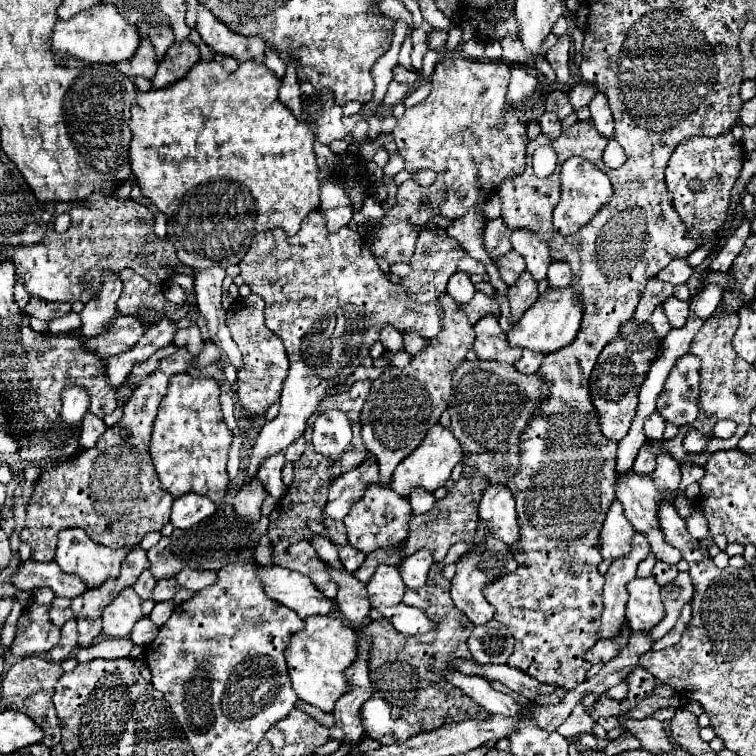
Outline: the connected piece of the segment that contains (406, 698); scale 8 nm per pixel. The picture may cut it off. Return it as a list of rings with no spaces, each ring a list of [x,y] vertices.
[[[435,563],[431,567],[431,579],[427,587],[406,590],[403,602],[423,609],[427,617],[431,617],[431,621],[437,625],[425,635],[405,637],[403,633],[395,631],[395,627],[385,617],[373,621],[363,629],[363,635],[373,639],[373,653],[369,663],[373,695],[361,707],[361,721],[365,733],[371,739],[377,739],[381,745],[403,743],[417,733],[433,731],[449,723],[491,717],[479,703],[449,683],[443,675],[447,669],[455,671],[455,659],[473,661],[467,649],[467,639],[475,625],[471,625],[471,621],[455,607],[449,595],[449,587],[451,581],[441,575],[439,565]]]

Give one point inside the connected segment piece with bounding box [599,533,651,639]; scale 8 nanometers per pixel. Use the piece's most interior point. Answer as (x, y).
(621, 571)

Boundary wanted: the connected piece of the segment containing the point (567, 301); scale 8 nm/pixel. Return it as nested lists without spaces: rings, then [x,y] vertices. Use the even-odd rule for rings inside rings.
[[[571,287],[565,289],[547,289],[525,313],[523,317],[507,331],[507,341],[513,347],[523,347],[531,351],[539,351],[543,355],[559,351],[573,343],[579,325],[581,325],[583,311],[575,301],[575,291]]]

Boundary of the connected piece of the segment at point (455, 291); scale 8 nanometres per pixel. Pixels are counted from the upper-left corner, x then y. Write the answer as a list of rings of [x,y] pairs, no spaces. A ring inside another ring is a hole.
[[[457,271],[455,275],[451,275],[449,283],[447,283],[447,293],[457,301],[457,303],[469,303],[475,295],[475,285],[471,283],[469,275],[463,271]]]

